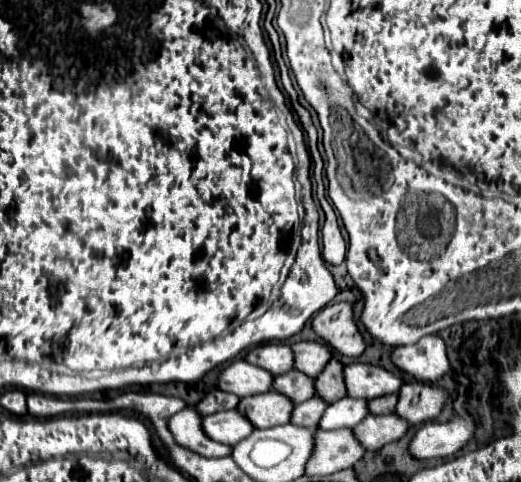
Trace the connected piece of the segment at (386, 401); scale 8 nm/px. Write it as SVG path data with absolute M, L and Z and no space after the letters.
M384 395L370 401L370 415L390 415L394 413L394 407L396 407L396 397Z

